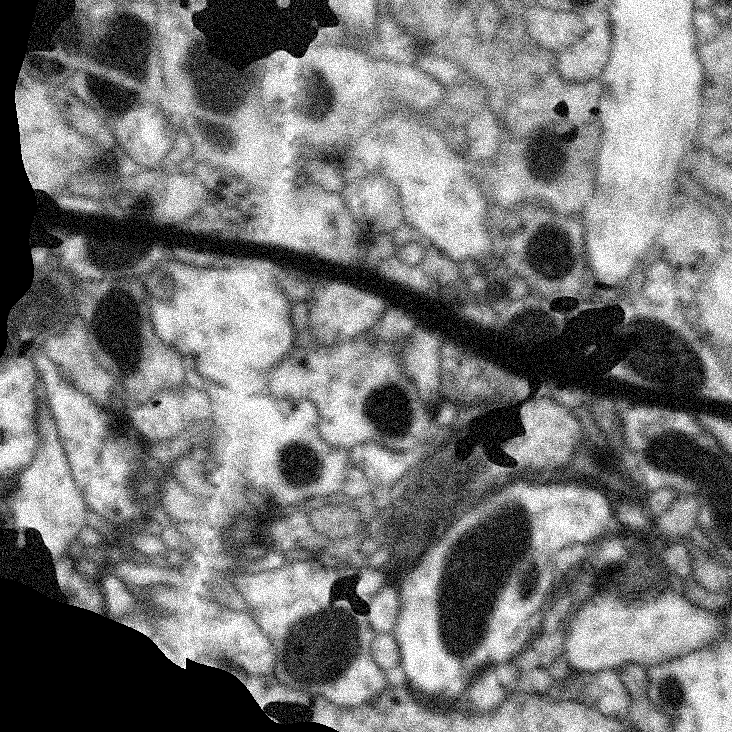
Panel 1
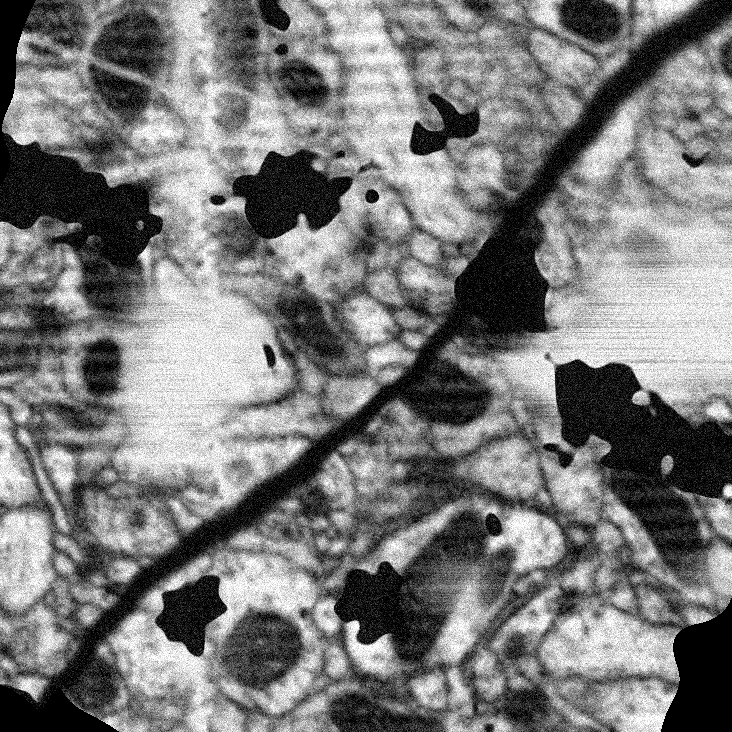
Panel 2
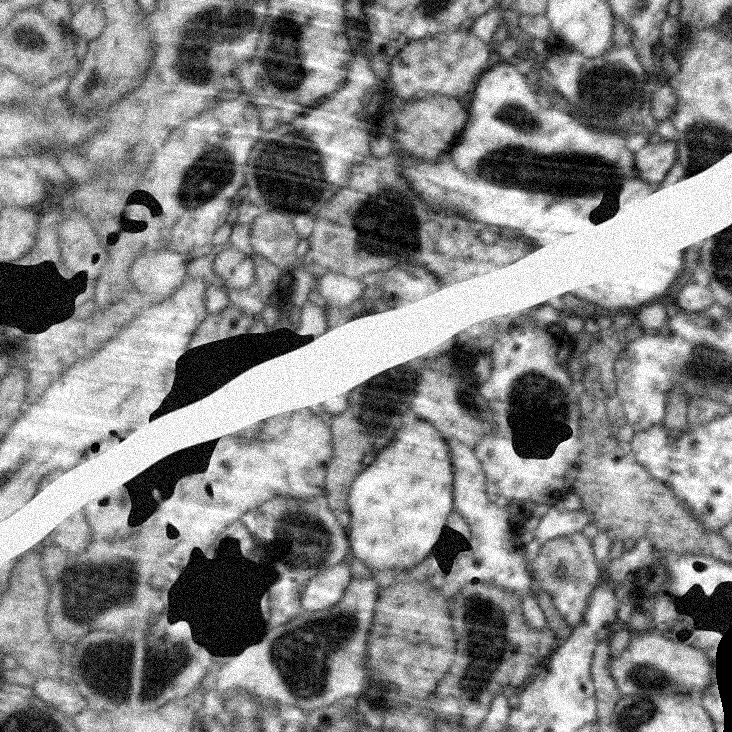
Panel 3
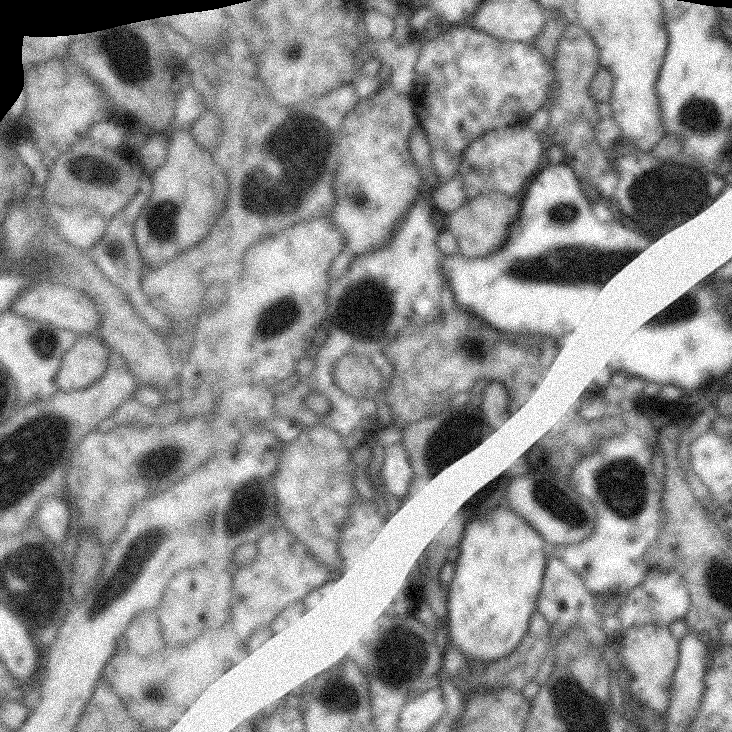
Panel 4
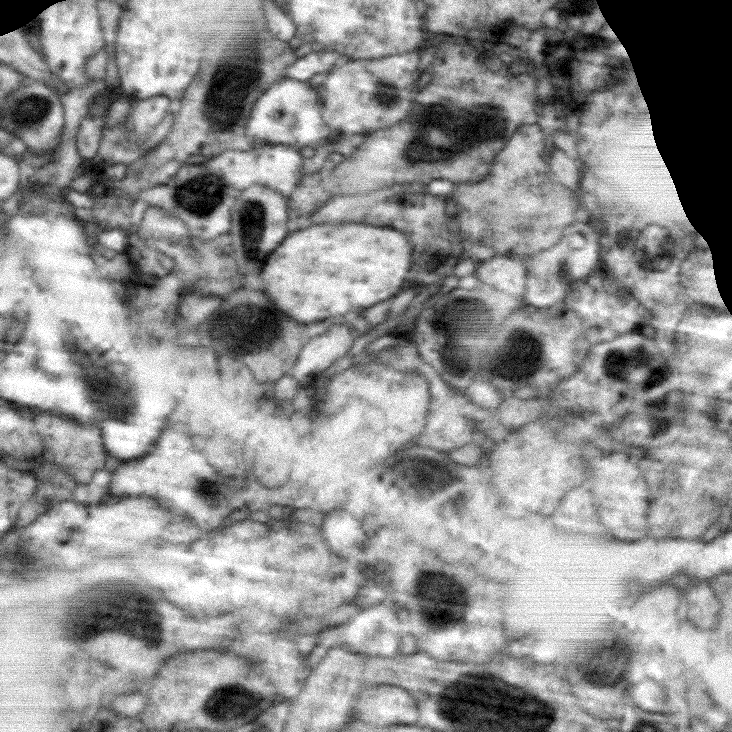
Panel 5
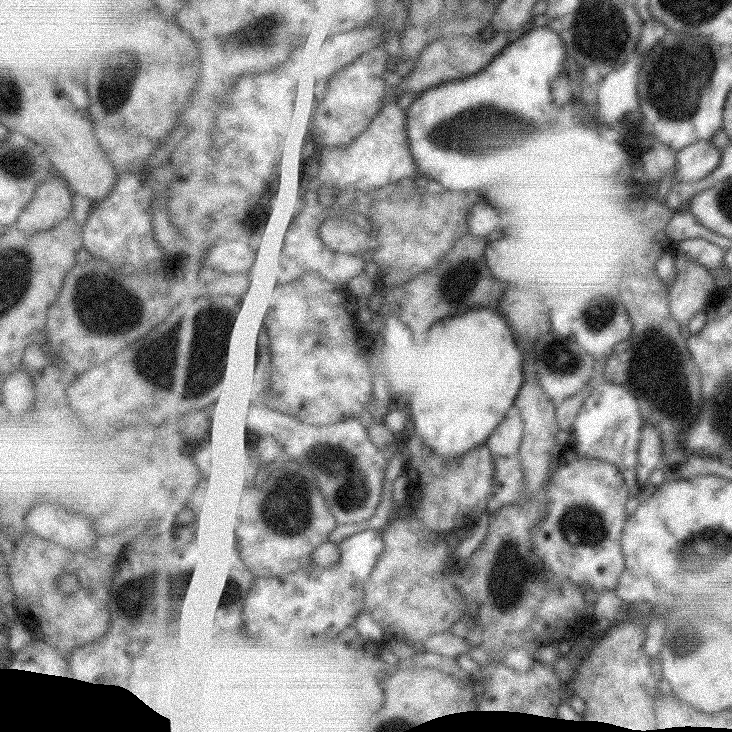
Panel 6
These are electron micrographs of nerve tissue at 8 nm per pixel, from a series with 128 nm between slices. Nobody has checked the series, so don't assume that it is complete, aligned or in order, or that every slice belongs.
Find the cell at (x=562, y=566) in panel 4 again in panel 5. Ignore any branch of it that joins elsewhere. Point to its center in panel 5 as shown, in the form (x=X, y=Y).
(x=351, y=207)

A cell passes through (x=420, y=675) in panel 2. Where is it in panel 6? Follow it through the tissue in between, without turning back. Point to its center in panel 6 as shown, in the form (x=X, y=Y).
(x=695, y=163)

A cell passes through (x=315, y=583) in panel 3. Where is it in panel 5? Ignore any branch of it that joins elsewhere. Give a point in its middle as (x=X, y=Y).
(x=504, y=273)

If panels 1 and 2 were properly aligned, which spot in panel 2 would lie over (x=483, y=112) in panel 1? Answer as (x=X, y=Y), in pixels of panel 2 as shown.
(x=487, y=127)

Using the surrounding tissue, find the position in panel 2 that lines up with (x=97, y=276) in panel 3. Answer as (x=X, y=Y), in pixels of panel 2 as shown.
(x=494, y=126)

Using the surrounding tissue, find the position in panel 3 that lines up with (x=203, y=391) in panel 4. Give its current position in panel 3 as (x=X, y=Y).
(x=127, y=264)

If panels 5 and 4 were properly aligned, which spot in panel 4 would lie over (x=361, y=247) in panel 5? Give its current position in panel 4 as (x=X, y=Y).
(x=505, y=601)

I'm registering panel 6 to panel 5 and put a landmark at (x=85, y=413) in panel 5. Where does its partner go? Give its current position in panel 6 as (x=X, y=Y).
(x=485, y=97)

